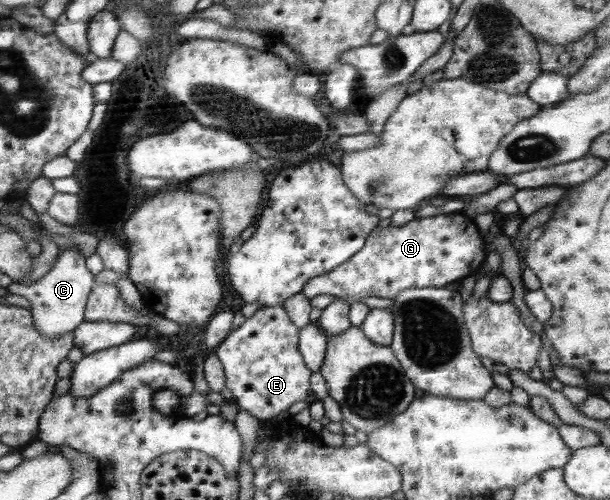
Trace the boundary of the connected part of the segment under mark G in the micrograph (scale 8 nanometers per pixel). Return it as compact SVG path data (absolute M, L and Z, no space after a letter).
M443 213L442 216L414 217L402 226L380 228L376 226L368 233L366 244L350 260L343 262L330 272L311 278L303 285L301 293L311 299L320 294L329 294L336 299L347 298L357 300L367 296L376 296L393 300L401 290L408 288L442 288L449 282L459 281L477 272L486 259L487 252L483 250L484 238L477 226L467 215L458 213Z

